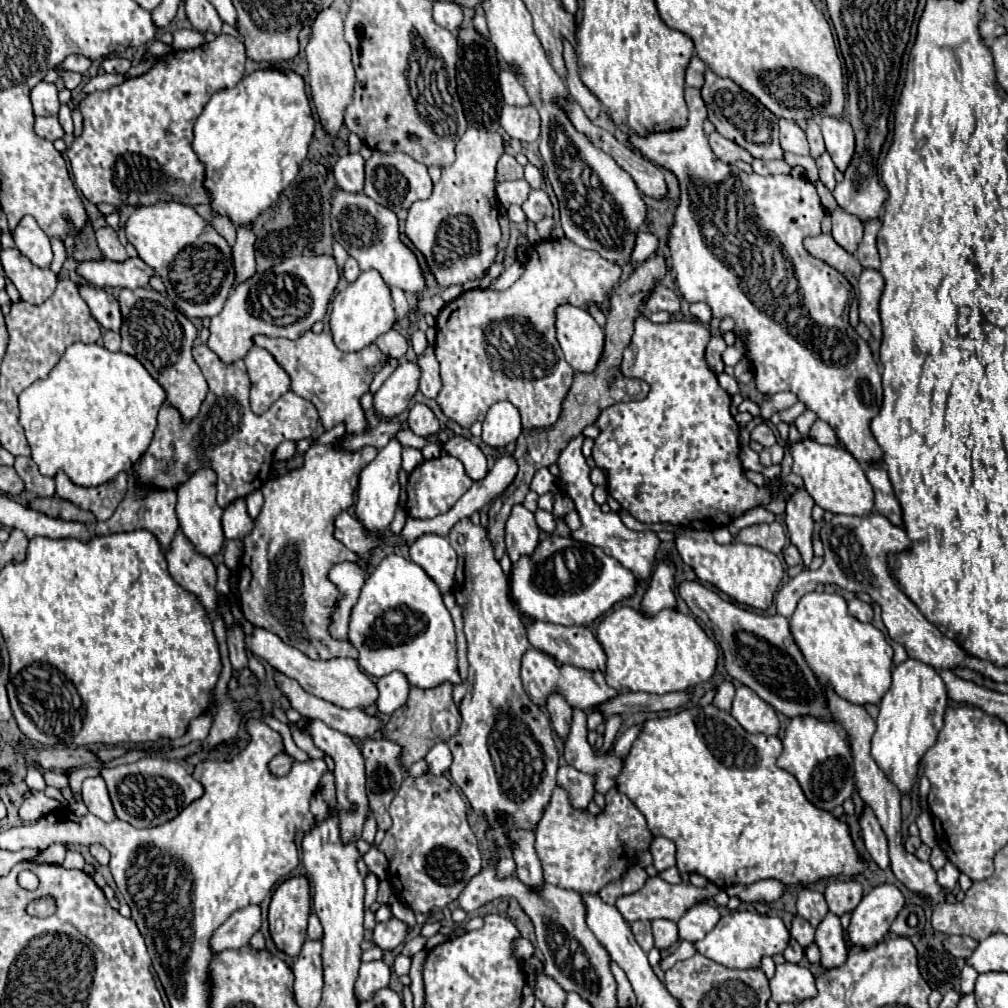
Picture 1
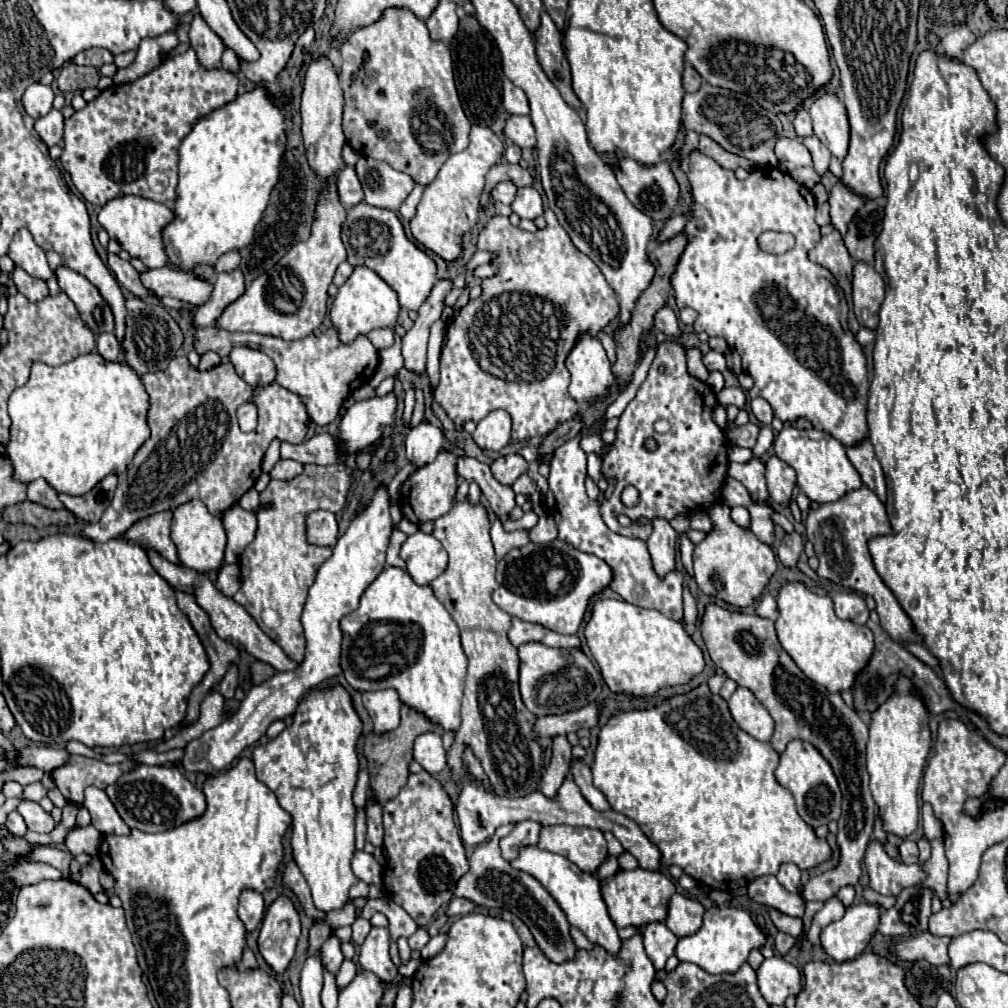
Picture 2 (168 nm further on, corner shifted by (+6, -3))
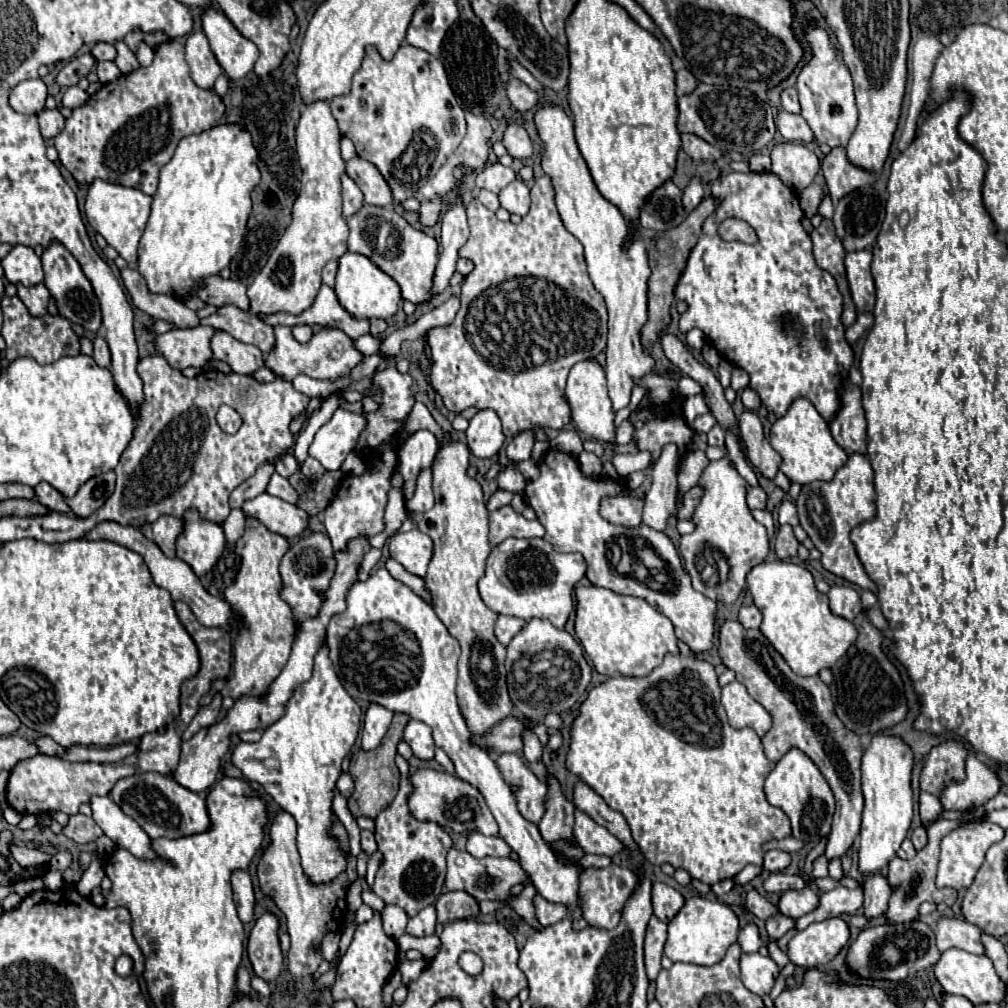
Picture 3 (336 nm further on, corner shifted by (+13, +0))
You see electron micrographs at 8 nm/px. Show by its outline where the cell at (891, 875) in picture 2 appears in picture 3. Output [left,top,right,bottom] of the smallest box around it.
[863,872,891,920]

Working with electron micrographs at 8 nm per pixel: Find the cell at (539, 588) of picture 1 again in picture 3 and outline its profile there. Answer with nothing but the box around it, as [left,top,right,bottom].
[479,538,587,630]

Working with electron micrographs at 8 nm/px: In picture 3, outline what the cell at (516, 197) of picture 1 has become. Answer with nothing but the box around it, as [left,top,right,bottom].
[477,164,517,194]

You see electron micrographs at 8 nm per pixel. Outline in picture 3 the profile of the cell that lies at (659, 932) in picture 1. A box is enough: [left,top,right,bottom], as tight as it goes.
[645,916,667,980]

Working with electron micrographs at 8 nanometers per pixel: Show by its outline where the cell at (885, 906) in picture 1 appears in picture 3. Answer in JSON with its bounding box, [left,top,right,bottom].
[787,916,849,968]

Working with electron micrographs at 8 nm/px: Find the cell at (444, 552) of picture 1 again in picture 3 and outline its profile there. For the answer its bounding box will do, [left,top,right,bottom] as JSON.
[389,528,433,578]

